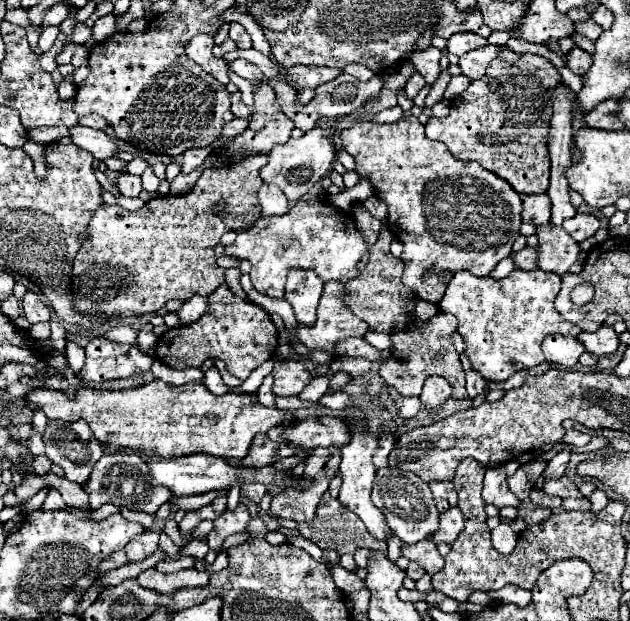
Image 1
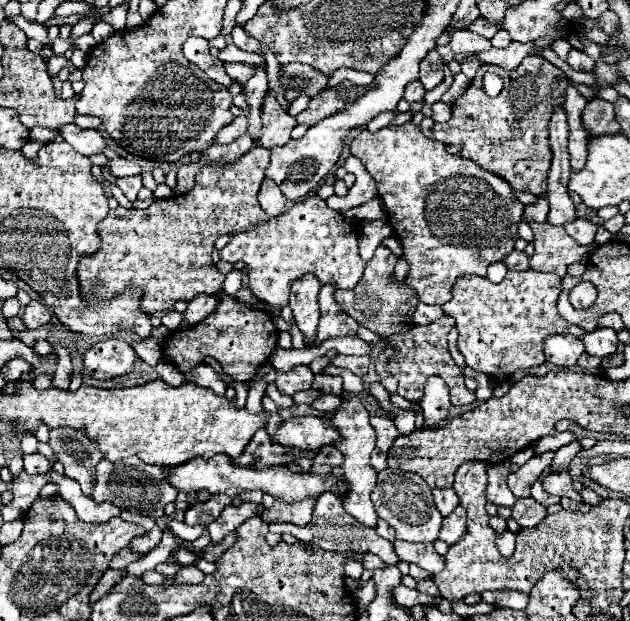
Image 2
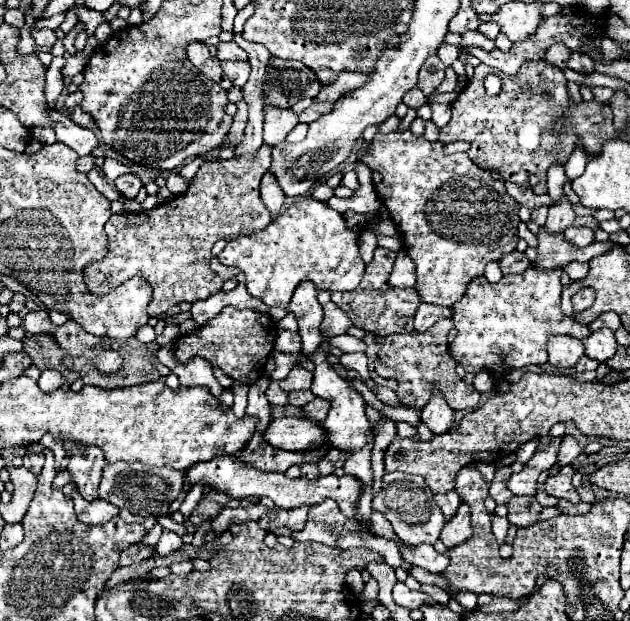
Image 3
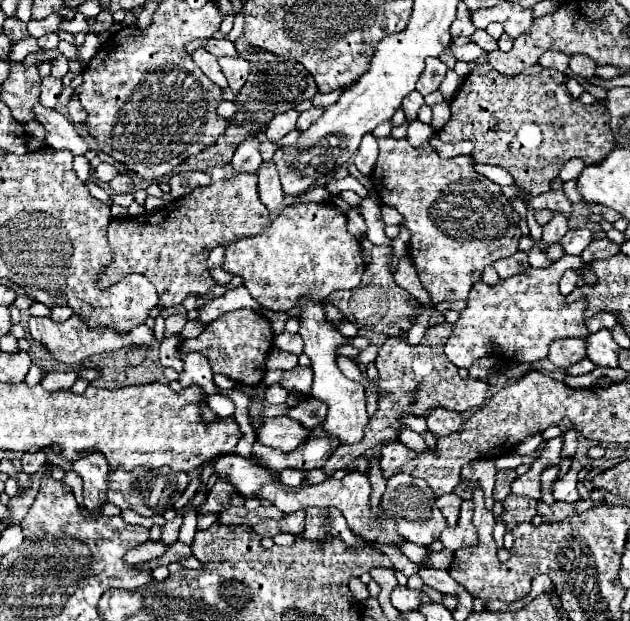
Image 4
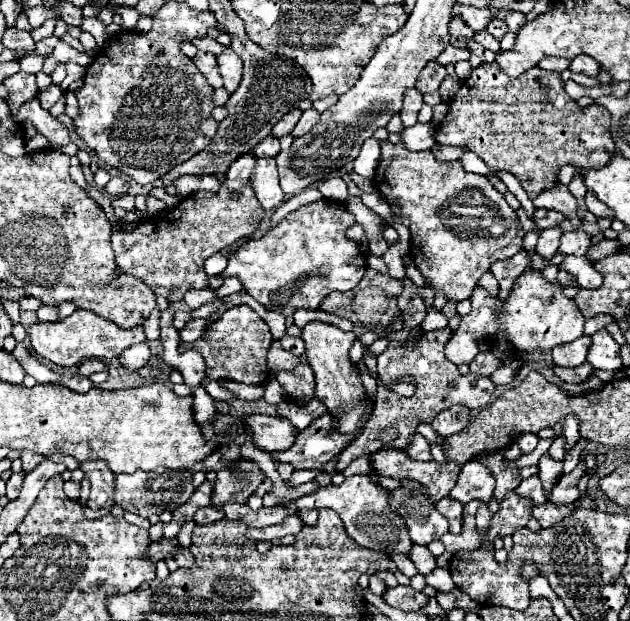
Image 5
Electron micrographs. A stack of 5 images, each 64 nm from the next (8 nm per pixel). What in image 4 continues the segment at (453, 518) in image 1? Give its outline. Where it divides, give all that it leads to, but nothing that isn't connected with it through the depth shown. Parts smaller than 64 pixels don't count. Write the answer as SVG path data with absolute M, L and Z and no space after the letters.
M462 502L462 510L460 510L460 522L456 528L446 528L440 536L442 544L448 550L460 550L466 546L476 546L478 544L478 536L476 536L476 528L472 524L472 510L474 510L474 502Z

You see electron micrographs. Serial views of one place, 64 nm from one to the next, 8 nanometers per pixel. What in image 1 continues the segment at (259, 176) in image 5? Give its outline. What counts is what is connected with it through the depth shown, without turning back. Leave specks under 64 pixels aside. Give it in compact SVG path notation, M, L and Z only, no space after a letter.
M262 184L262 188L258 190L258 200L260 200L262 216L280 216L290 210L282 190L276 188L274 184Z

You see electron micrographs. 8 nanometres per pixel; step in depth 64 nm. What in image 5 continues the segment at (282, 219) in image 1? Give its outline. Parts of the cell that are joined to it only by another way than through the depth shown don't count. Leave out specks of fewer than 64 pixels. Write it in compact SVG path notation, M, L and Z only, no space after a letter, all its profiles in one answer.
M318 200L318 202L306 204L306 206L290 212L274 230L268 230L262 238L258 238L258 240L248 240L248 242L242 244L236 252L232 252L232 258L228 258L228 266L226 266L226 270L222 272L222 276L224 276L224 278L236 276L236 278L244 284L244 290L246 290L252 298L256 298L266 310L276 310L276 312L280 312L280 314L284 314L284 316L294 314L298 308L316 310L316 308L320 306L320 302L322 302L330 292L334 292L334 290L336 290L336 292L348 292L348 290L352 290L354 286L358 286L358 282L362 280L362 276L364 276L364 272L366 272L366 256L362 254L360 246L358 246L356 242L348 240L346 234L344 234L344 232L346 232L346 226L352 226L352 224L354 224L354 214L350 214L350 212L346 210L346 202L338 202L338 200Z

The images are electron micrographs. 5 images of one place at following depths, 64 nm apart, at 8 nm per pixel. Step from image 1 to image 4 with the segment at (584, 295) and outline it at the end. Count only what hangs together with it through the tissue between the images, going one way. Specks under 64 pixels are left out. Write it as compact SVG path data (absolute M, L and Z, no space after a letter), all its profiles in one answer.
M564 256L554 262L550 268L528 268L520 276L512 276L508 280L500 280L498 286L486 286L478 282L468 296L468 308L460 312L460 320L454 324L454 332L444 346L444 354L450 362L458 368L470 368L482 356L500 356L512 362L536 362L546 358L548 346L558 338L586 338L590 332L584 326L583 312L587 306L586 300L581 298L569 305L565 304L564 296L558 290L558 282L566 270L583 270L586 266L578 256Z

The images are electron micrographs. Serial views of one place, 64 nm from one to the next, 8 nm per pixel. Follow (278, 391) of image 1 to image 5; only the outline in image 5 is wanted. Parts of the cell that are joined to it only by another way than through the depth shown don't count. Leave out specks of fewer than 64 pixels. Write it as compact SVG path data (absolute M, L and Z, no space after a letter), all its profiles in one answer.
M298 364L294 370L282 370L276 374L280 386L286 390L288 398L298 406L306 406L314 398L314 378L308 364Z

